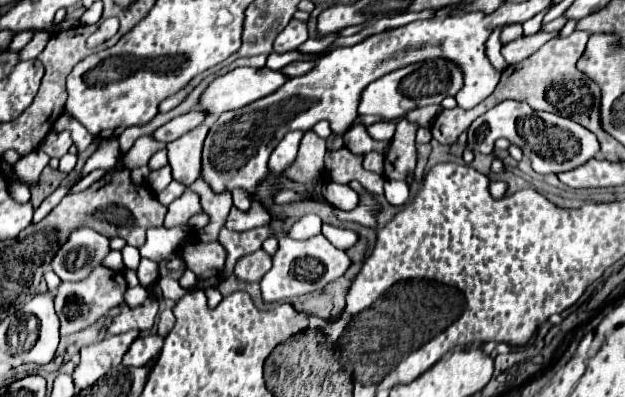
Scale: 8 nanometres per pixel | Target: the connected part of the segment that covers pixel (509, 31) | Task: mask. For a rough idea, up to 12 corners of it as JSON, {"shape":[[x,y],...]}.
{"shape":[[522,24],[502,26],[502,44],[522,34]]}

